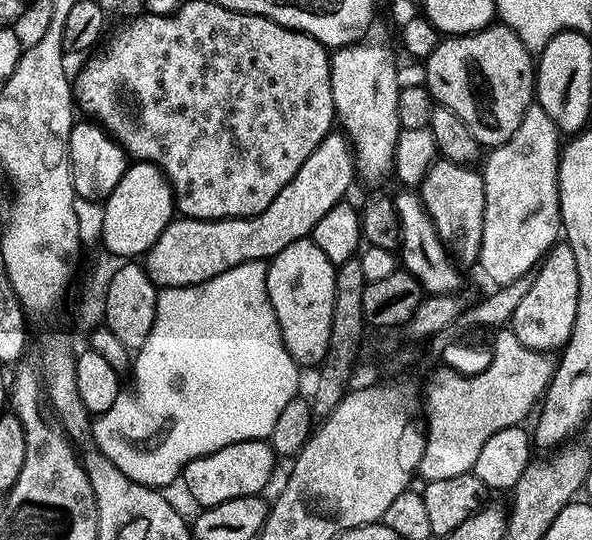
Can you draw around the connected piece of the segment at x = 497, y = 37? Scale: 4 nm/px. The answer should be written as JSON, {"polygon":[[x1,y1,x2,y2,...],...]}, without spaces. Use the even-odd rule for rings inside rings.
{"polygon":[[493,25,484,27,481,31,473,31,470,35,441,38,438,49,434,49,434,53,430,53,430,57,423,60,422,67,422,79,433,100,441,107,454,109,454,113,458,113,458,117,466,121,466,126,470,133,474,133,481,148,500,147,510,141,518,125,522,125,526,109,533,106,536,89,534,55,526,49,526,45,522,45,518,33,514,33,509,27]]}

